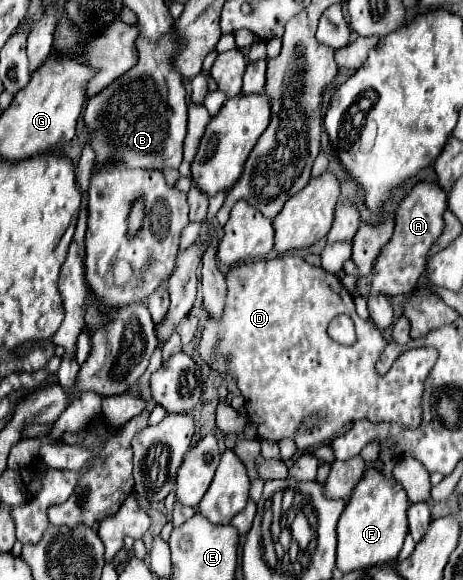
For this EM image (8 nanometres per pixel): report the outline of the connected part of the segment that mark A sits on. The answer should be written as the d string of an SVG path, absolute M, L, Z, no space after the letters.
M417 182L405 194L405 198L401 200L395 212L393 236L389 244L385 244L385 248L375 258L375 264L371 270L371 280L379 294L407 296L411 288L415 288L419 276L425 270L429 252L433 250L433 246L437 244L439 236L445 230L445 222L443 222L445 210L447 210L447 192L439 188L437 182Z

